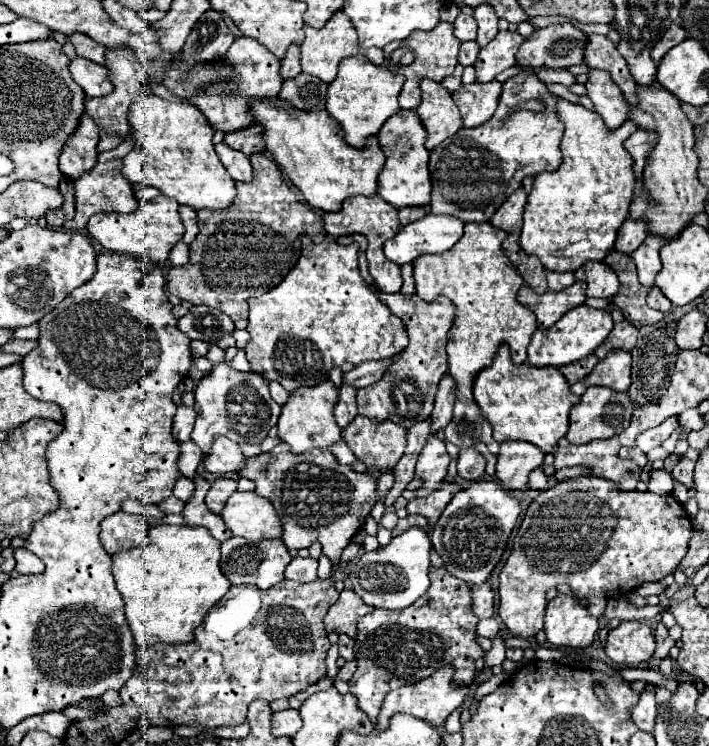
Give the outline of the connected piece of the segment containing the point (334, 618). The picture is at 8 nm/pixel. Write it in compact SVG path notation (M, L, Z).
M343 590L339 600L329 608L325 616L325 628L327 632L335 634L349 634L351 638L357 636L357 620L365 616L367 612L373 612L373 608L361 604L361 596L357 598L353 590Z

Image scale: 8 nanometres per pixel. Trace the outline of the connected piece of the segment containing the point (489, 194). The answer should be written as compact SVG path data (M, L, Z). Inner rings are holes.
M523 72L519 76L509 78L503 84L499 106L491 120L475 128L461 128L455 136L451 136L449 140L445 140L443 144L431 150L429 172L431 172L433 190L431 190L429 212L457 216L463 222L489 222L493 212L521 186L521 180L525 176L537 176L543 170L555 170L561 164L559 142L563 136L563 124L557 120L555 100L557 98L547 92L545 84L537 78L535 72ZM527 100L541 100L547 108L541 112L533 112L525 108L517 110L517 106Z

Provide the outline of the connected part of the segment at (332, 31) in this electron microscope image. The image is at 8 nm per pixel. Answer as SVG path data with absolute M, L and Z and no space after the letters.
M337 10L337 12L327 20L327 24L325 24L321 30L311 28L311 26L303 26L303 30L305 30L305 40L303 40L303 44L301 44L301 66L303 66L303 72L321 78L321 80L327 82L327 84L335 80L335 76L337 76L337 66L339 66L339 62L341 62L343 58L363 54L363 56L367 56L373 64L383 64L383 50L379 50L379 48L363 50L363 48L357 44L357 32L355 32L349 16L345 16L343 10Z

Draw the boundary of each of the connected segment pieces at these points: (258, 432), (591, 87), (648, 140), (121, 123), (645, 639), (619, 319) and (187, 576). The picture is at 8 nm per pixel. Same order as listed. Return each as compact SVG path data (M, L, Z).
M229 362L215 364L207 376L203 376L195 390L195 410L197 422L191 438L207 454L211 440L219 434L231 438L233 442L259 444L267 432L277 424L281 406L269 396L267 380L257 372L239 372L231 368Z
M591 68L587 74L589 80L585 82L585 88L587 88L587 96L595 106L595 112L603 118L603 122L609 128L621 126L627 120L627 102L621 90L617 88L617 84L613 84L609 72L605 70Z
M641 128L625 140L625 150L635 160L633 174L637 180L643 180L643 168L645 168L649 150L655 146L655 140L657 140L655 132L645 132Z
M109 50L105 58L107 58L109 80L113 82L115 90L111 94L107 94L105 98L89 98L89 100L85 100L85 108L107 108L107 116L97 116L95 118L95 120L99 120L99 144L97 144L99 152L113 150L123 142L123 138L129 132L129 122L127 122L129 106L143 92L143 86L137 82L137 76L135 76L137 70L141 68L141 62L133 56L133 52L129 52L129 50Z
M621 622L609 632L605 652L619 668L641 666L655 652L653 630L643 622Z
M617 306L611 308L611 316L613 316L615 326L613 326L613 332L609 334L609 338L595 350L595 356L599 360L603 360L605 354L611 350L627 350L629 352L629 350L633 350L633 346L637 342L637 328L623 316L623 312Z
M153 526L149 528L149 542L137 548L123 548L113 554L113 576L117 582L117 590L125 602L125 618L129 628L133 630L137 644L141 648L153 646L157 642L191 642L197 626L203 624L207 612L225 596L229 590L229 580L219 568L221 560L221 544L211 536L207 528L197 526Z

